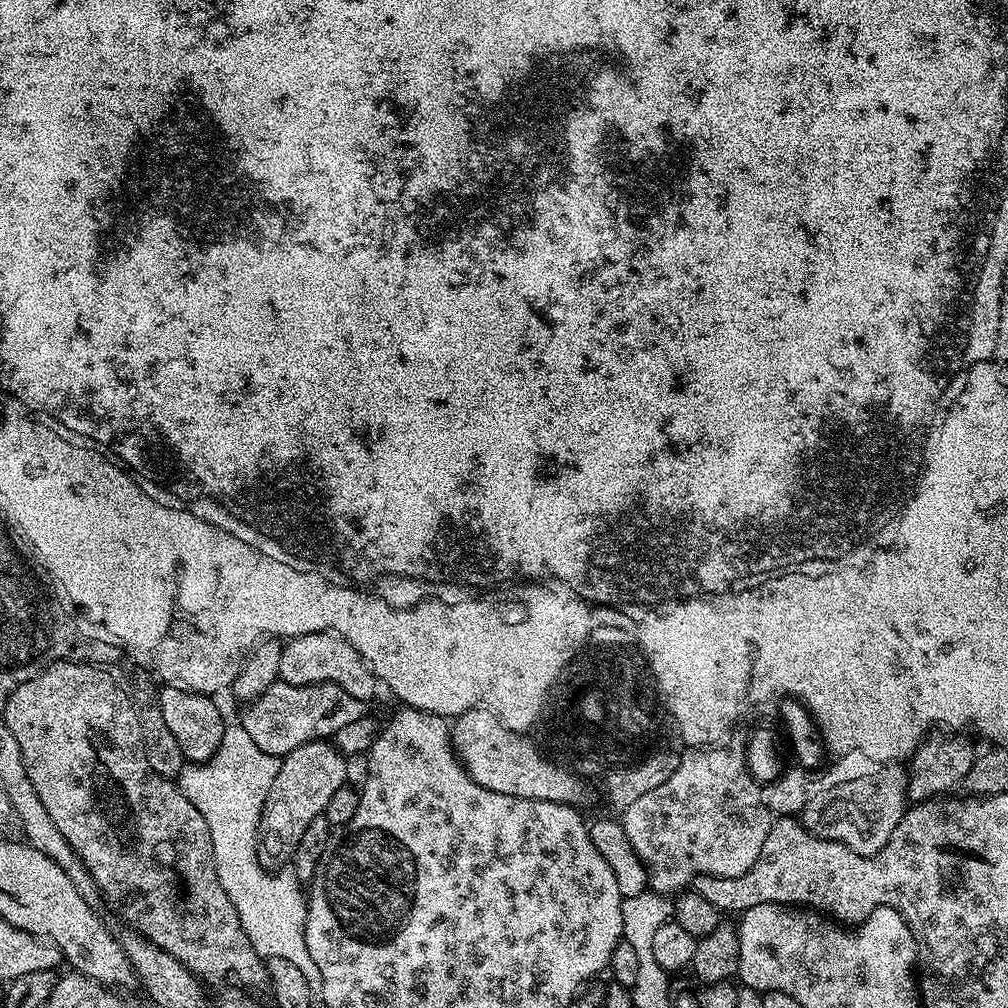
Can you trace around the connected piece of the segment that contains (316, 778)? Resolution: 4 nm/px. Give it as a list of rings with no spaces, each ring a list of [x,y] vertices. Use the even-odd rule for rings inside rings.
[[[324,738],[307,740],[305,744],[290,750],[287,756],[281,759],[278,778],[274,778],[270,794],[266,794],[258,825],[256,853],[261,866],[276,870],[291,861],[298,842],[302,842],[302,834],[306,834],[306,826],[310,826],[314,818],[322,816],[326,810],[326,802],[334,798],[339,788],[345,787],[344,759],[335,743]]]

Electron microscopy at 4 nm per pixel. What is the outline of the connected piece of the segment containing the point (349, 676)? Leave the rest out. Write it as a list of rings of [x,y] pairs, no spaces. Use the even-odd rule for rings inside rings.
[[[331,631],[315,632],[305,636],[293,636],[284,644],[282,650],[282,666],[280,680],[290,686],[306,686],[307,684],[337,684],[354,698],[365,702],[378,689],[378,681],[372,674],[367,662],[342,637]]]

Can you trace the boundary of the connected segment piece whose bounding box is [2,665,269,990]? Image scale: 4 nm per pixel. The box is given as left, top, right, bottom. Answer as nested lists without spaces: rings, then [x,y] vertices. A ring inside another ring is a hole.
[[[61,665],[52,668],[41,679],[26,684],[24,688],[17,687],[8,696],[7,703],[2,706],[2,712],[4,712],[2,722],[14,734],[15,741],[18,742],[18,750],[22,750],[22,762],[26,766],[26,774],[30,778],[30,782],[34,782],[34,791],[38,793],[38,798],[42,798],[42,806],[46,806],[50,818],[54,818],[54,826],[58,826],[62,838],[66,838],[66,842],[70,842],[70,846],[76,851],[78,858],[88,867],[88,873],[100,887],[101,897],[107,903],[109,900],[116,907],[117,914],[128,923],[125,925],[131,931],[145,936],[148,941],[164,950],[166,954],[170,954],[183,968],[188,969],[205,985],[228,984],[224,986],[231,986],[236,990],[256,990],[252,988],[262,986],[264,988],[269,983],[265,961],[254,950],[250,938],[246,938],[246,930],[242,930],[238,910],[234,910],[234,902],[230,902],[226,890],[222,890],[222,882],[218,882],[218,870],[214,862],[212,839],[210,830],[206,826],[206,818],[202,818],[202,814],[198,814],[195,806],[188,801],[171,779],[160,783],[160,781],[150,778],[144,763],[144,756],[141,755],[140,743],[136,737],[132,710],[122,693],[112,684],[112,680],[109,680],[108,676],[88,668]]]

